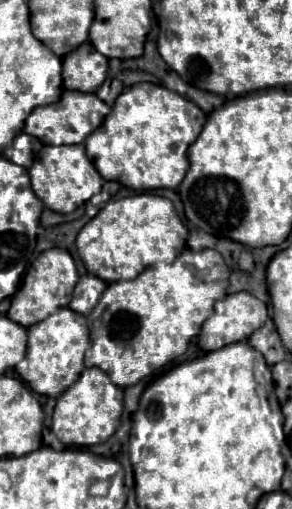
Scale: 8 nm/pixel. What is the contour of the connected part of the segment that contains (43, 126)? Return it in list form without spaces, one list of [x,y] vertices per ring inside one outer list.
[[[64,90],[60,100],[54,105],[36,107],[30,113],[24,131],[32,137],[42,139],[42,143],[46,145],[76,145],[82,143],[94,129],[102,125],[108,111],[110,107],[92,93]]]

